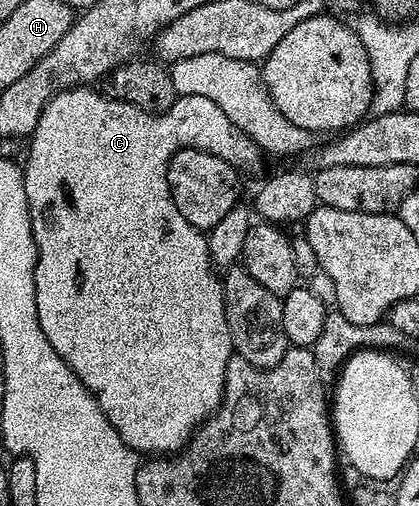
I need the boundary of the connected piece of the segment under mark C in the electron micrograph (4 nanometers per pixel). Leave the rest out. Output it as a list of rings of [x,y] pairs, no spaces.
[[[91,87],[65,89],[55,94],[51,102],[41,111],[41,119],[29,138],[31,146],[27,149],[27,161],[23,165],[25,179],[25,199],[29,203],[29,215],[35,240],[35,302],[37,319],[45,339],[53,343],[53,351],[65,359],[65,363],[85,383],[87,390],[97,399],[101,411],[113,423],[117,435],[125,439],[130,449],[139,455],[174,455],[191,440],[191,434],[218,409],[225,387],[225,367],[231,354],[229,323],[225,319],[225,299],[220,274],[213,268],[208,238],[197,227],[193,227],[177,211],[173,195],[169,191],[169,163],[179,149],[200,149],[225,159],[225,163],[235,166],[240,174],[255,173],[265,160],[257,143],[245,135],[225,116],[225,111],[205,99],[205,95],[176,96],[173,107],[167,113],[146,113],[133,103],[117,101],[106,92],[94,93]]]

